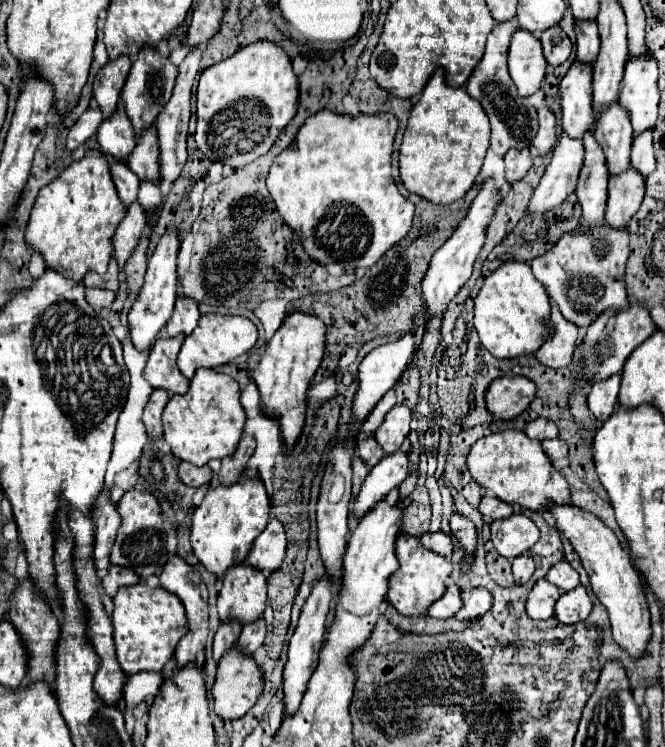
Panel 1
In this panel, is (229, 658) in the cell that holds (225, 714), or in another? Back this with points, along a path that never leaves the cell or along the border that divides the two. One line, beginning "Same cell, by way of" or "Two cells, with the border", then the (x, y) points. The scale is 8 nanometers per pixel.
Same cell, by way of (225, 686)

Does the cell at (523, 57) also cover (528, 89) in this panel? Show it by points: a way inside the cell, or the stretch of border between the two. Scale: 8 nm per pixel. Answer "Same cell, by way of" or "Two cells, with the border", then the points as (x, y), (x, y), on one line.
Same cell, by way of (526, 82)

